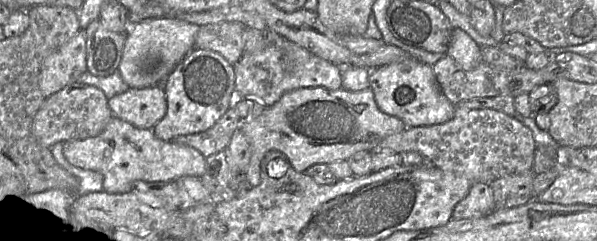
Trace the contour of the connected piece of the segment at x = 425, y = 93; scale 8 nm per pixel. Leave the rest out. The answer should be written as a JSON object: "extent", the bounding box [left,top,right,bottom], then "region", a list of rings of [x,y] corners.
{"extent":[369,59,456,128],"region":[[[406,59],[372,69],[369,87],[379,109],[401,119],[408,128],[445,123],[453,118],[456,110],[456,106],[442,93],[432,66],[417,59]]]}

